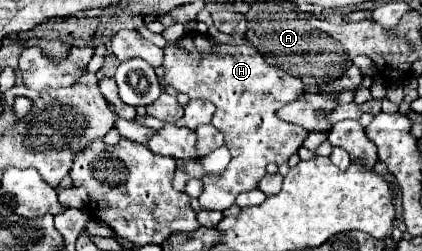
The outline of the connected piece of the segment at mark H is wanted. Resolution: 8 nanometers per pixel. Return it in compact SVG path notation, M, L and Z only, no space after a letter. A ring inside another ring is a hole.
M183 35L163 47L165 75L159 79L163 87L175 87L191 99L209 99L215 105L213 125L223 133L225 147L231 151L231 163L221 175L203 175L203 193L199 195L201 209L225 211L235 203L241 191L251 191L265 175L267 163L283 165L301 147L307 131L299 125L281 121L275 111L279 105L293 101L303 93L305 85L289 73L275 69L263 61L263 55L253 45L215 43L209 35Z

